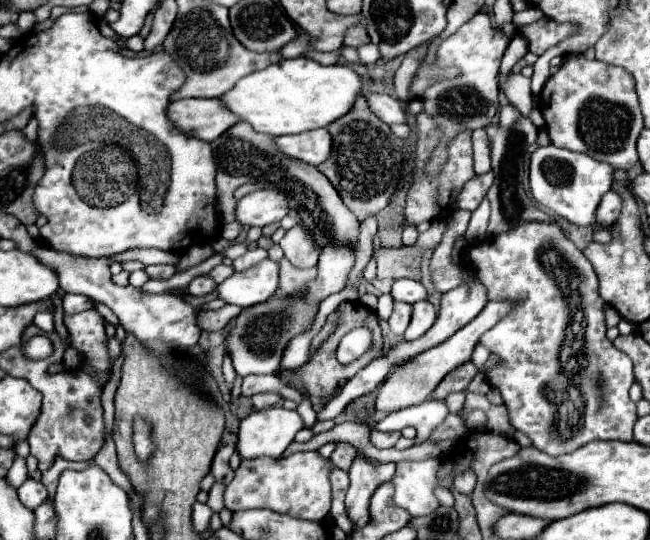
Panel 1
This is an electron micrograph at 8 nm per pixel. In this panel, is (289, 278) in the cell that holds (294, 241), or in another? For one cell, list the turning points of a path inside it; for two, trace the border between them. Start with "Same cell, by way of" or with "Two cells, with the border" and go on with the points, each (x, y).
Two cells, with the border (283, 257), (286, 257), (290, 261), (290, 264), (293, 264), (298, 268), (310, 269), (316, 267)

